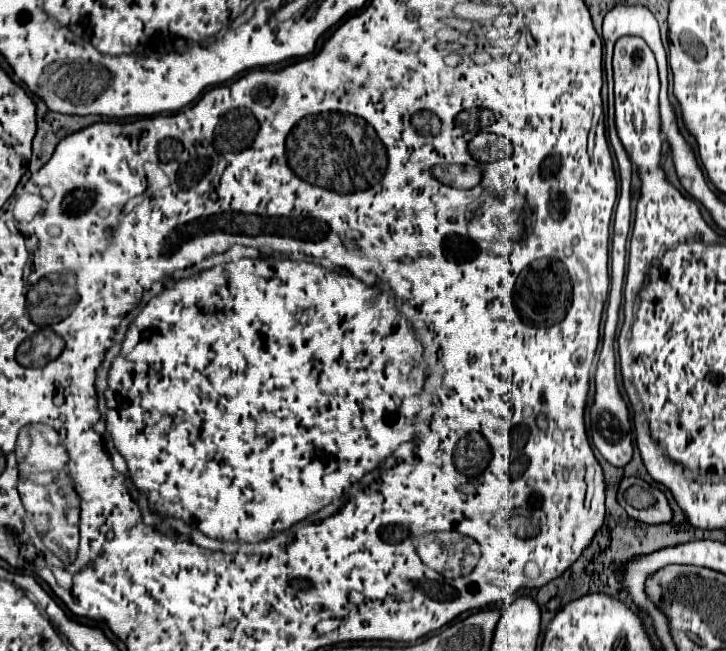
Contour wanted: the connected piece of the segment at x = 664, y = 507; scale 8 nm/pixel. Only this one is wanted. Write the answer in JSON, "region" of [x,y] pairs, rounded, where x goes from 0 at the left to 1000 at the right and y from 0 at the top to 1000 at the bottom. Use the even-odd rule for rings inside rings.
{"region":[[[877,733],[855,739],[853,773],[877,800],[902,806],[927,800],[927,782],[919,760],[908,748]]]}

